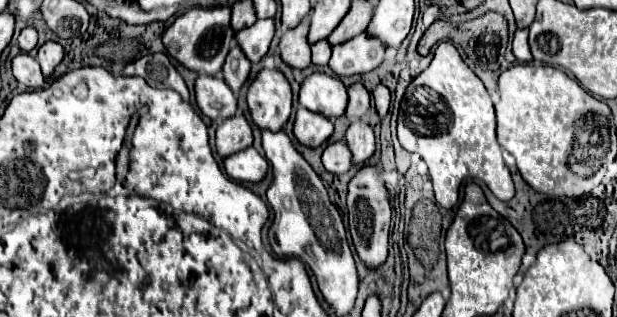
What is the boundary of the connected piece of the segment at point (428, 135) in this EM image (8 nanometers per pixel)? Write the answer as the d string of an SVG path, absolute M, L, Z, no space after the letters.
M443 41L437 47L431 65L409 83L399 107L397 137L401 147L419 153L427 163L435 201L441 207L455 207L457 189L467 177L483 181L501 201L513 199L513 179L495 139L495 111L491 97L483 81L465 65L451 41Z

